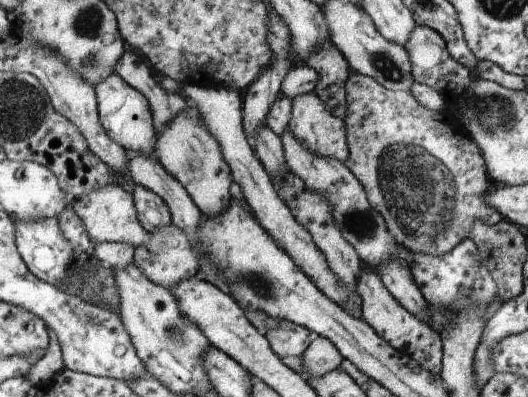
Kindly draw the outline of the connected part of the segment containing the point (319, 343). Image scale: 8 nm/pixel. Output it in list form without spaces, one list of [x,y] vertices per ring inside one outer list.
[[[314,335],[306,353],[303,354],[305,376],[319,377],[339,368],[343,357],[335,344],[327,337]]]

